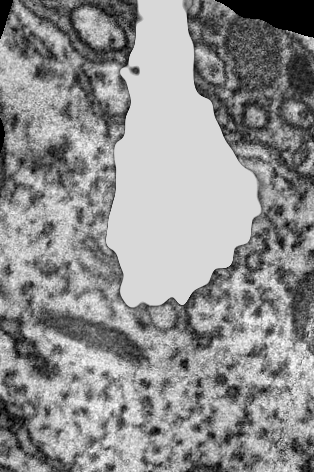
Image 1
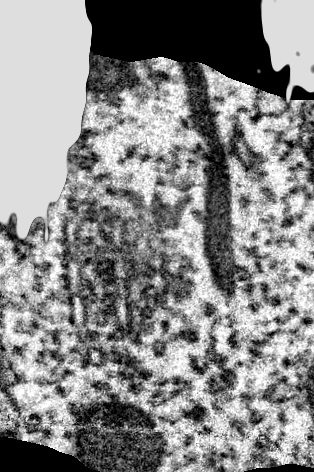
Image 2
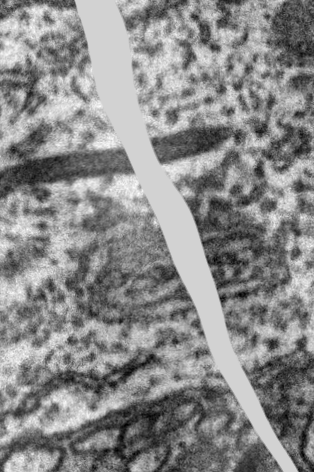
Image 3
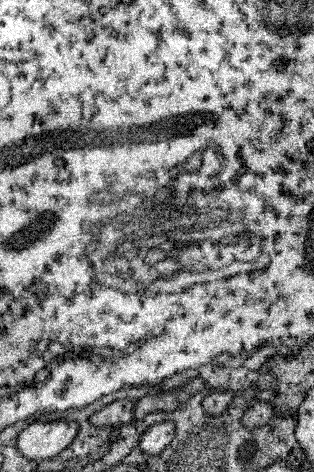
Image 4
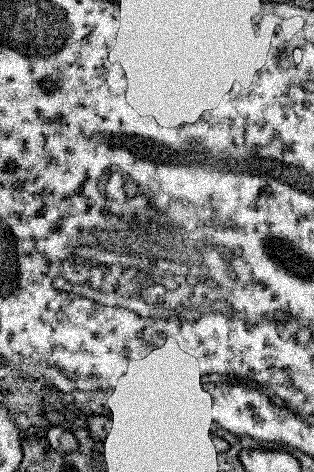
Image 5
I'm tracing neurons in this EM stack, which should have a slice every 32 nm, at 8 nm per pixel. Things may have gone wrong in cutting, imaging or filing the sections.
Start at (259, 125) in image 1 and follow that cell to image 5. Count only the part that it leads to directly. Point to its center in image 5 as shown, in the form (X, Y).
(102, 428)

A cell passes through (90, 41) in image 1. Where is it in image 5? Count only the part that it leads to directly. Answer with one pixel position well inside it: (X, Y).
(277, 471)

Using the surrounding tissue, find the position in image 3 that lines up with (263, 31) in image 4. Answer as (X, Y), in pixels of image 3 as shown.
(283, 48)

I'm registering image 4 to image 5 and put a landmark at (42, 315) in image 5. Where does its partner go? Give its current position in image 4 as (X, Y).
(279, 294)

